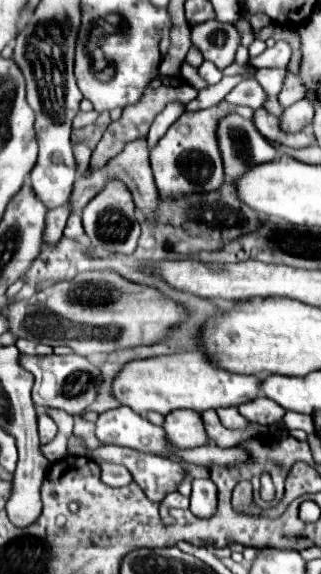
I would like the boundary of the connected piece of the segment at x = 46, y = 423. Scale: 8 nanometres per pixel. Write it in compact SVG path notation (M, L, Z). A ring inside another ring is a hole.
M39 412L39 438L41 438L41 444L51 442L55 436L57 436L57 426L55 426L55 422L51 420L49 414Z

